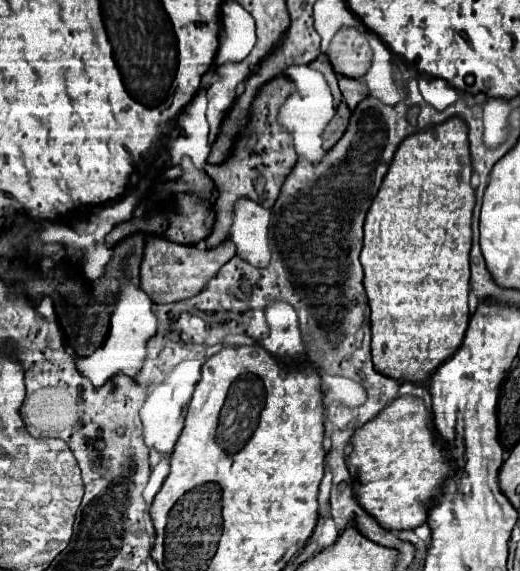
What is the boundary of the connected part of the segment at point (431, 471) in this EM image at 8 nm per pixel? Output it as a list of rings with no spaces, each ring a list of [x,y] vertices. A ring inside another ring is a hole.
[[[402,396],[358,428],[350,440],[352,452],[346,456],[346,464],[354,480],[354,496],[384,530],[414,530],[424,524],[432,498],[454,472],[438,432],[432,434],[428,422],[430,416],[422,398]]]

